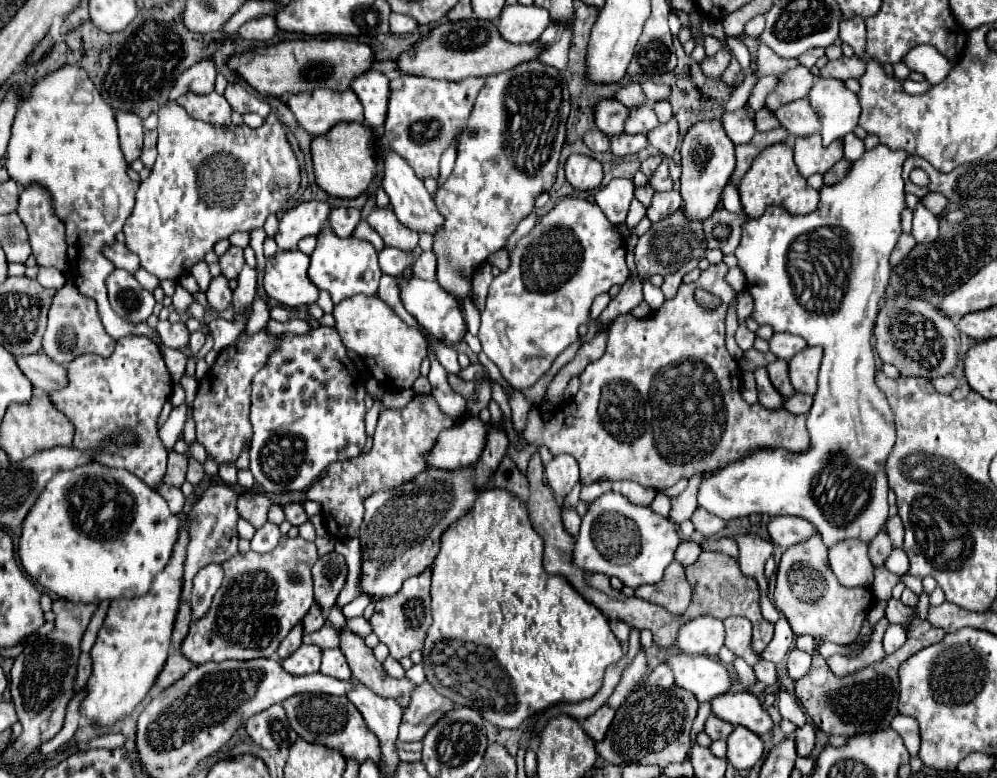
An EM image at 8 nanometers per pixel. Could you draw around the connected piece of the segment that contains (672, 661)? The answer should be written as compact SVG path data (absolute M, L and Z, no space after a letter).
M677 651L669 653L663 663L675 673L675 685L691 691L699 703L729 691L733 685L725 665L705 655L685 655Z

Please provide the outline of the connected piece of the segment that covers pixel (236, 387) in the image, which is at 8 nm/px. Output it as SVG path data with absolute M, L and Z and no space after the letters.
M243 329L239 339L221 351L221 359L207 371L207 375L199 381L199 391L193 405L195 425L197 425L197 441L205 447L207 455L217 461L217 465L231 465L239 459L241 451L251 443L251 423L249 423L249 407L251 407L251 379L253 375L265 367L265 359L273 351L277 351L279 335L269 335L267 329L261 329L253 335Z

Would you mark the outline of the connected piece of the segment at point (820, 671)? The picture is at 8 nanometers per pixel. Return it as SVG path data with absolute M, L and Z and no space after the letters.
M913 619L909 623L909 641L901 649L897 649L893 655L887 655L885 659L873 663L871 667L865 667L849 677L849 689L843 689L843 677L835 677L825 659L819 653L813 653L813 665L805 677L801 677L795 683L795 695L813 719L813 723L823 729L825 733L837 733L843 737L855 735L855 733L871 733L877 729L889 727L891 719L899 713L897 711L897 699L899 699L899 685L897 685L897 669L899 665L921 651L923 647L935 645L945 637L945 631L941 627L933 627L929 621Z

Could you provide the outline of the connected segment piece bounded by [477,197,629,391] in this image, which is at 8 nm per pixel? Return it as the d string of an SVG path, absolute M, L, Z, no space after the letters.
M565 197L537 221L533 231L517 243L515 251L511 251L511 267L493 279L487 307L481 313L477 337L483 345L483 353L499 367L505 381L519 391L531 387L551 367L555 357L579 339L577 329L591 323L589 311L593 299L629 279L625 255L625 241L613 231L613 225L605 219L603 211L591 201Z

